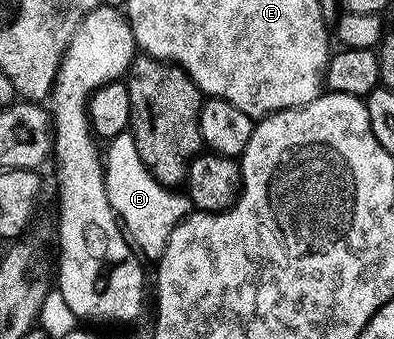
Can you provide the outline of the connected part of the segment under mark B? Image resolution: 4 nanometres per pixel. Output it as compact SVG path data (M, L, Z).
M130 131L110 138L108 145L111 146L105 149L103 178L111 209L119 218L120 226L132 246L144 258L147 256L151 263L158 262L169 243L169 235L173 235L179 222L189 212L188 198L182 192L153 179L145 163L141 163L141 155L137 155L137 143Z

